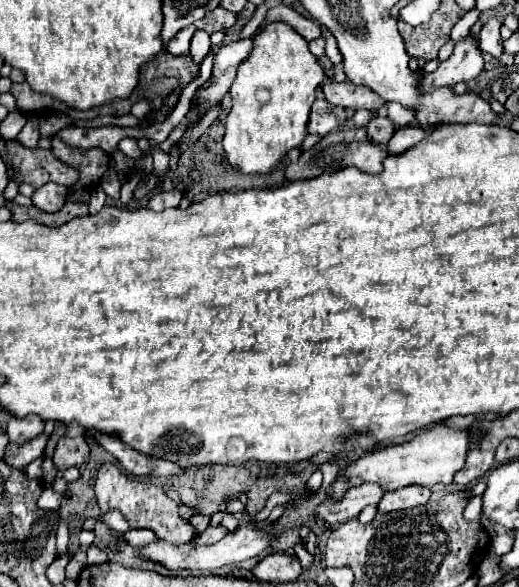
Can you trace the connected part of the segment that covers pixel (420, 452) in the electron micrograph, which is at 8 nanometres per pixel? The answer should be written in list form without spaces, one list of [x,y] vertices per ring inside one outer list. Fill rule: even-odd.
[[[432,427],[416,435],[412,441],[400,445],[388,445],[384,449],[372,451],[362,455],[360,459],[348,463],[340,475],[348,479],[350,487],[362,485],[362,481],[370,481],[380,485],[384,491],[400,489],[412,483],[432,487],[436,483],[452,483],[456,471],[462,469],[468,449],[468,431],[466,429],[446,429],[446,427]]]

